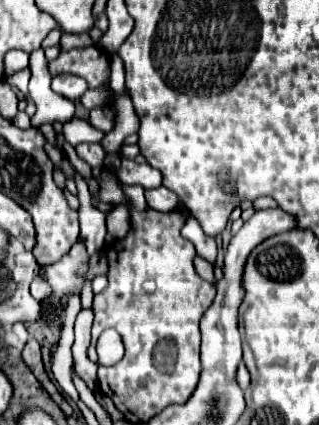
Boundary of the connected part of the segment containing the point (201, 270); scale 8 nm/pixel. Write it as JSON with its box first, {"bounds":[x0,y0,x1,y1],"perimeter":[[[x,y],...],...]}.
{"bounds":[195,257,217,287],"perimeter":[[[201,257],[195,259],[195,265],[197,265],[197,273],[199,273],[205,281],[209,281],[209,283],[215,287],[215,285],[217,285],[217,279],[215,279],[215,275],[213,275],[213,265],[207,263],[207,261],[201,259]]]}

